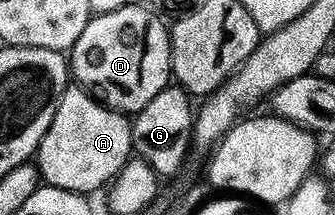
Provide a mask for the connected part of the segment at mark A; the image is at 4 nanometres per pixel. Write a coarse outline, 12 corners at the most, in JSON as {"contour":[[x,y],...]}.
{"contour":[[67,86],[36,152],[41,182],[105,188],[131,120]]}

